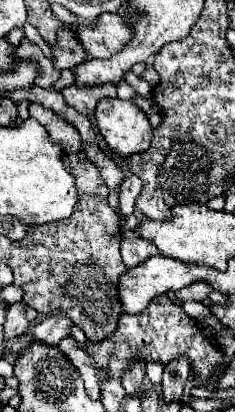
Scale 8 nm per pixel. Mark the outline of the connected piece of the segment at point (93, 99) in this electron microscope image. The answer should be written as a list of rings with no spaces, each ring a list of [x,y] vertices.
[[[73,84],[69,88],[61,90],[65,102],[75,108],[79,114],[93,118],[95,106],[103,98],[115,98],[115,84],[99,84],[99,86],[85,86],[85,84]]]

